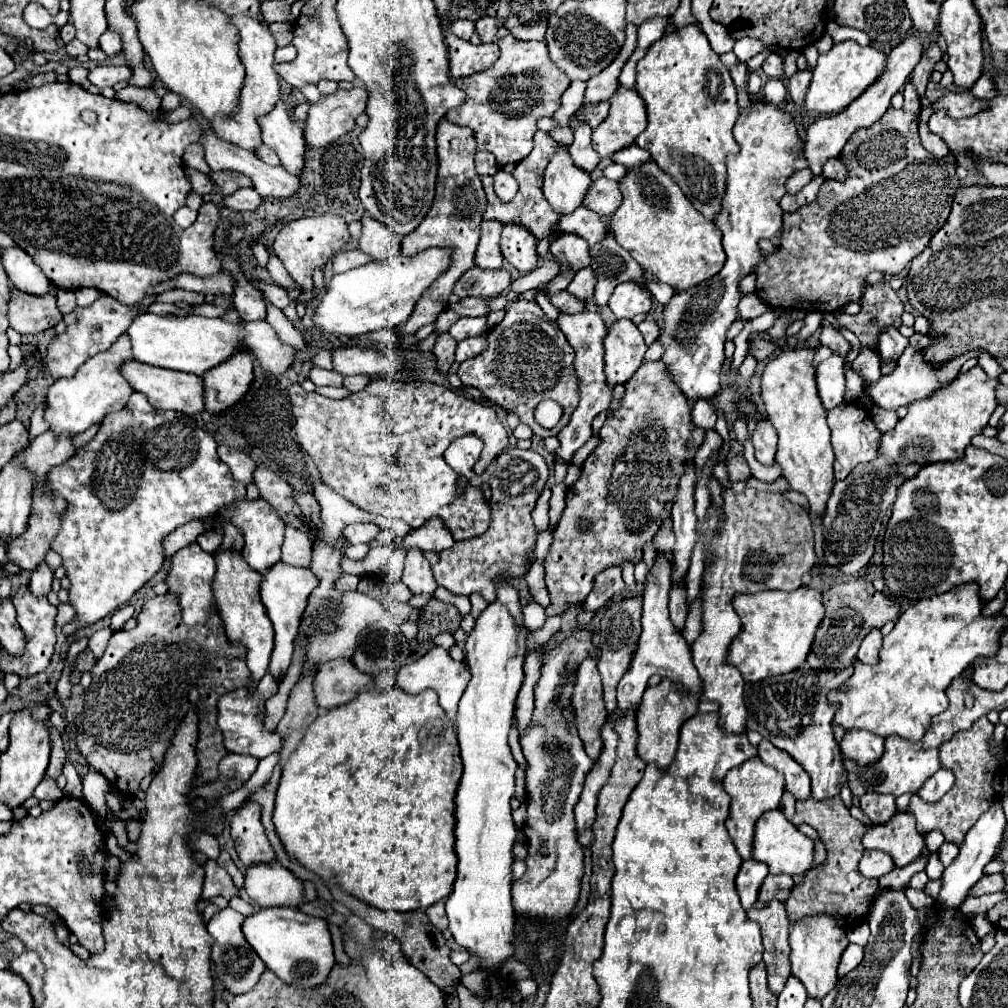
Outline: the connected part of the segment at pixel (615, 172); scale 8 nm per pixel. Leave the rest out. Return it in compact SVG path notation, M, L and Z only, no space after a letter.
M607 164L603 168L603 176L609 180L621 180L623 176L627 176L627 168L623 168L619 164Z

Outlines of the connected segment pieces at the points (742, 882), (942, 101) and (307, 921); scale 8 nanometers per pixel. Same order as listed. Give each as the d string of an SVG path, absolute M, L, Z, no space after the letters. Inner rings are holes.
M743 860L741 870L737 874L737 892L741 896L741 904L745 910L749 910L755 900L757 900L757 892L763 884L763 878L769 874L767 864L759 862L759 860Z
M959 90L959 92L947 92L945 96L931 102L929 106L923 106L919 118L927 122L937 110L945 110L947 116L951 118L965 118L965 116L973 116L981 112L983 108L987 108L987 100L975 98L971 90Z
M259 908L245 918L241 930L265 966L287 984L313 988L327 978L335 964L327 922L323 918L307 916L297 908Z

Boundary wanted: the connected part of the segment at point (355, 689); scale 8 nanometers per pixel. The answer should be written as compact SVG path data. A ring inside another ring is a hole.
M349 660L327 662L315 672L313 692L321 710L341 706L353 700L371 680L371 676L359 672Z

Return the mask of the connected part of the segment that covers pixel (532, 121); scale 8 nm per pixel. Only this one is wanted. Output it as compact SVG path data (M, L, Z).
M505 36L499 44L501 56L491 68L453 80L465 90L467 100L463 106L447 112L447 120L457 126L469 126L475 132L477 150L493 152L497 164L505 166L531 152L537 120L551 116L557 110L559 98L571 80L553 64L545 42L521 42L513 36Z

